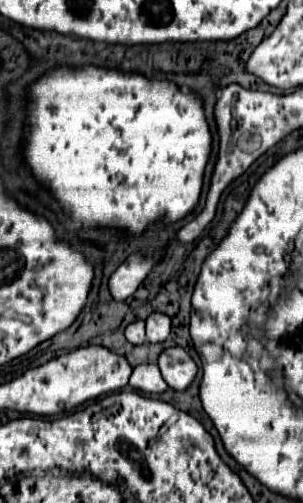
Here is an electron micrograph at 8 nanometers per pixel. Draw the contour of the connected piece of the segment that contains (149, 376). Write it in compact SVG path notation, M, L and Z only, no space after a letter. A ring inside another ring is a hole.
M138 365L130 377L130 387L144 393L164 393L168 389L158 365Z

